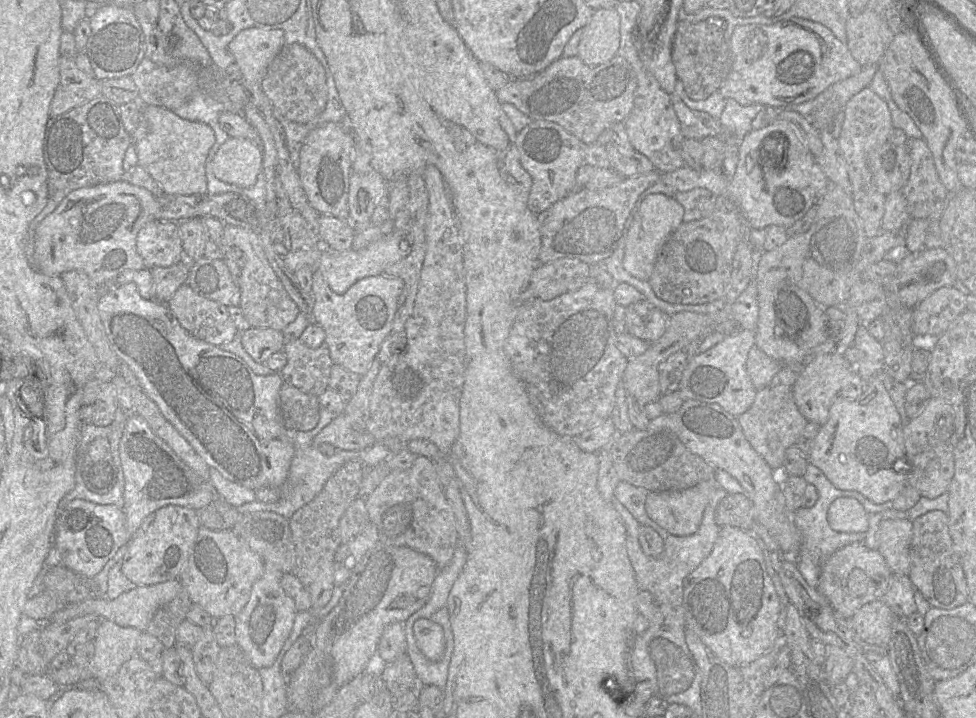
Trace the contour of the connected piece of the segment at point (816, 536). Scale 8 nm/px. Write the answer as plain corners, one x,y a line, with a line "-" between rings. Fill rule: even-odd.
808,464
806,472
804,474
804,479
808,484
816,487
818,491
818,499
816,503
810,507
802,507
796,511
793,516
793,521
797,529
802,535
802,549
799,553
799,557
796,561
797,568
805,581
812,587
817,587
820,577
821,566
826,559
828,559
832,554
834,554
839,549
852,544
852,543
862,543
869,549
878,549
877,545
877,531
879,529
879,524
882,521
881,512
893,509
892,502
887,502
884,504
874,504
868,500
861,493
852,490
840,490
837,489
824,475
824,473
812,464
-
840,497
851,497
858,500
865,508
868,514
873,514
871,522
866,532
863,533
840,533
834,531
828,524
827,512
829,506
837,498

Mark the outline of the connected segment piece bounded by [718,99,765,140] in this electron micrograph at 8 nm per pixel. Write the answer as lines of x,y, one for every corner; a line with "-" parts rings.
726,99
724,110
718,119
722,134
728,133
742,140
753,129
752,121
764,107
760,104
742,105
734,99

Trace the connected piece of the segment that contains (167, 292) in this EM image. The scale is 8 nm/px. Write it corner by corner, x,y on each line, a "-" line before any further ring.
183,259
169,267
150,269
154,282
153,299
159,303
167,303
176,290
186,284
191,265
189,260

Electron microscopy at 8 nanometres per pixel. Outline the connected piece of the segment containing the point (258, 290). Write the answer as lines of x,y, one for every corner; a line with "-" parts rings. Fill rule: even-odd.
225,225
224,243
230,247
241,249
246,255
246,263
241,268
237,285
240,290
240,308
251,327
272,328
282,331
292,323
301,312
291,299
283,284
276,276
265,255
258,231
238,226

